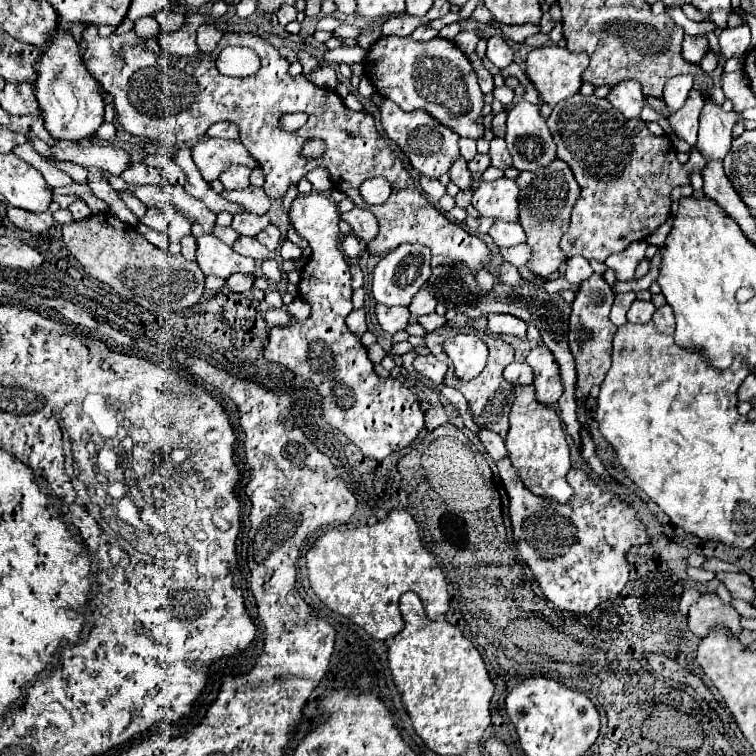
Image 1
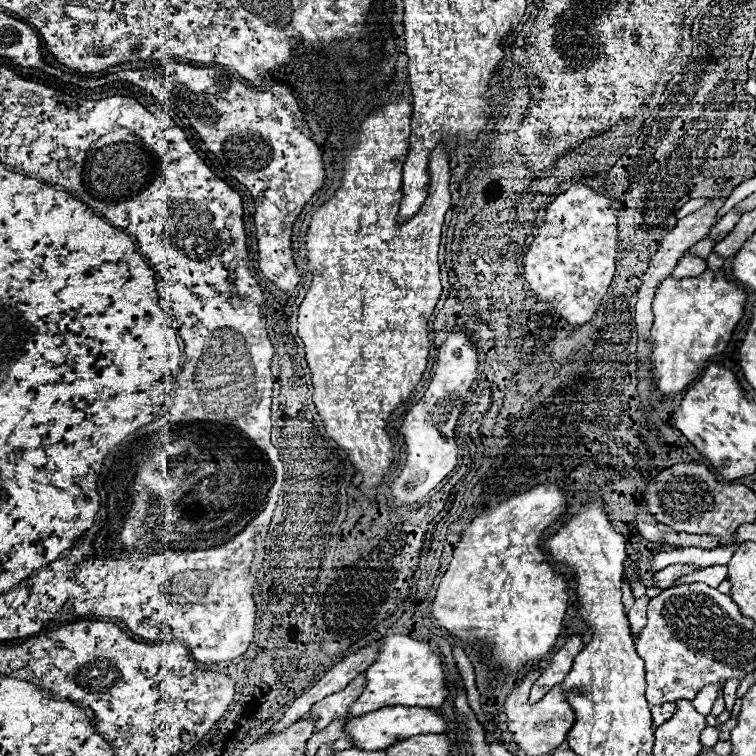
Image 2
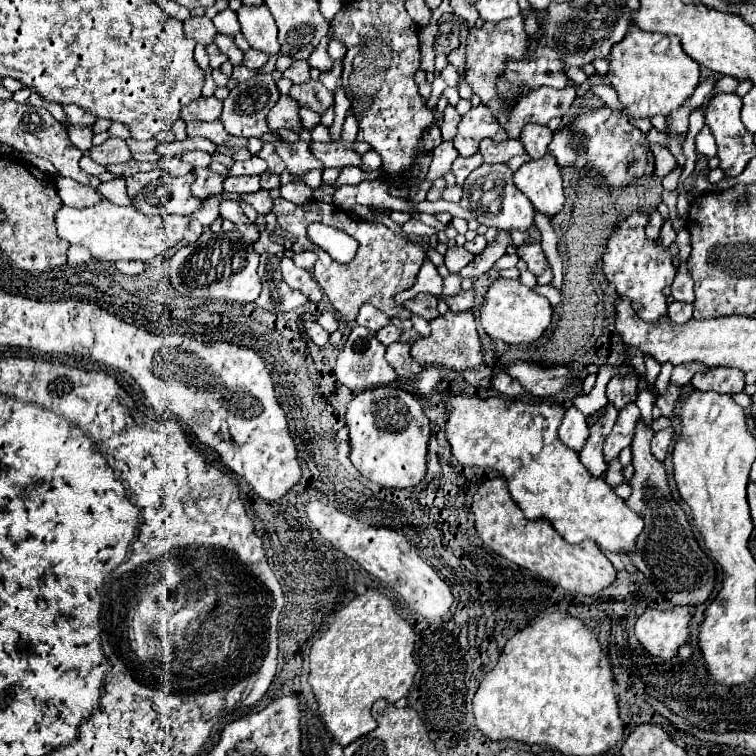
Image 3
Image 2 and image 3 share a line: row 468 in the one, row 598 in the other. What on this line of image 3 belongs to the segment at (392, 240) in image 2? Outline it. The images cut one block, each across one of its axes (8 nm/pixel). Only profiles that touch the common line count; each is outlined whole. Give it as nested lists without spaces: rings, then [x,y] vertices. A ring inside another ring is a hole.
[[[368,590],[344,606],[328,632],[312,644],[308,682],[318,700],[326,730],[342,746],[352,744],[352,740],[376,728],[370,708],[378,698],[394,704],[408,696],[412,678],[418,670],[412,658],[414,638],[414,628],[398,616],[392,600],[378,590]]]

